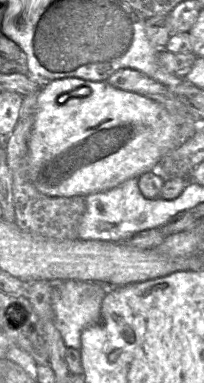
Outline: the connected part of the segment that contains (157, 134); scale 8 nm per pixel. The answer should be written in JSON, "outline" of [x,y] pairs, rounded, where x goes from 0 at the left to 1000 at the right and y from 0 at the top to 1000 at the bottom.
{"outline":[[[373,201],[260,206],[191,238],[186,282],[137,371],[142,467],[191,501],[235,512],[422,512],[549,493],[637,465],[760,444],[789,410],[858,389],[863,319],[794,272],[686,245],[569,230],[525,211],[436,211]]]}

